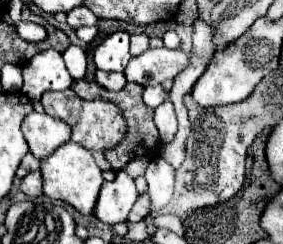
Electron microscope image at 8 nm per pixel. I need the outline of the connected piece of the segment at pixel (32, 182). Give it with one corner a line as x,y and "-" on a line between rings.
31,172
21,180
21,192
27,196
41,196
43,194
43,182
41,172

